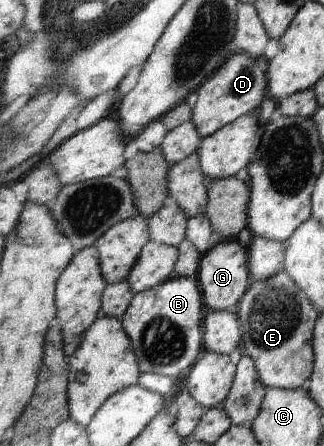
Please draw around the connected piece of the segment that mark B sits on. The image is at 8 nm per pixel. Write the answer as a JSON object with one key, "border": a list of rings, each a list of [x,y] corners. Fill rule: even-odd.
{"border":[[[175,276],[165,283],[147,291],[135,294],[129,308],[121,319],[125,332],[132,340],[134,352],[140,361],[141,377],[139,385],[153,393],[159,393],[166,400],[175,391],[176,378],[190,371],[199,360],[199,353],[203,347],[203,293],[199,285],[189,277]]]}

